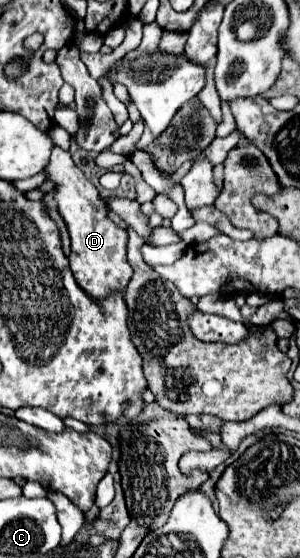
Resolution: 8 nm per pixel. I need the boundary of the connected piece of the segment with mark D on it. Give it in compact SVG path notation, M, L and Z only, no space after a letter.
M57 145L53 147L51 159L47 167L43 169L43 173L47 175L47 181L55 185L53 199L57 203L57 211L63 217L71 237L69 263L71 263L71 271L77 285L83 291L87 291L93 299L103 299L111 291L125 289L133 275L133 269L127 263L127 251L125 251L127 233L115 223L111 223L111 219L107 217L107 205L103 203L95 185L87 181L83 171L73 163L71 153Z

